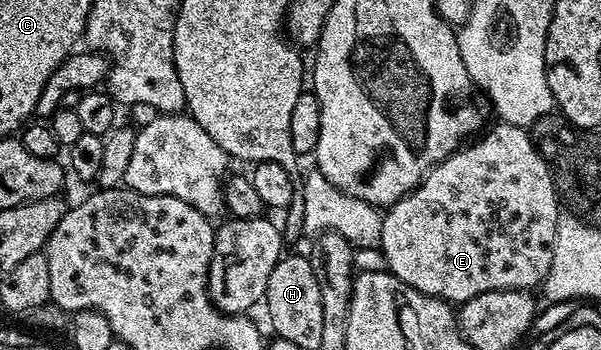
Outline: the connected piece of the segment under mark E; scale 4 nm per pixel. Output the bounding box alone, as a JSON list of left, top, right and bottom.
[381,122,560,305]

